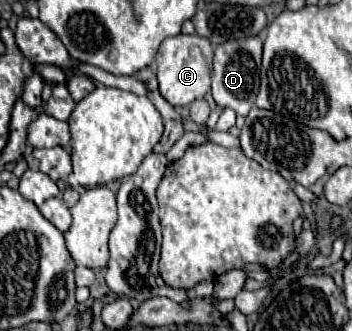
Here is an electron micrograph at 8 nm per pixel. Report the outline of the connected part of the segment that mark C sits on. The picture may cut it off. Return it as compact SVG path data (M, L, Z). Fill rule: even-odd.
M174 35L162 41L158 55L158 83L162 97L174 107L186 107L196 99L204 99L210 91L210 73L212 73L212 45L200 35Z

